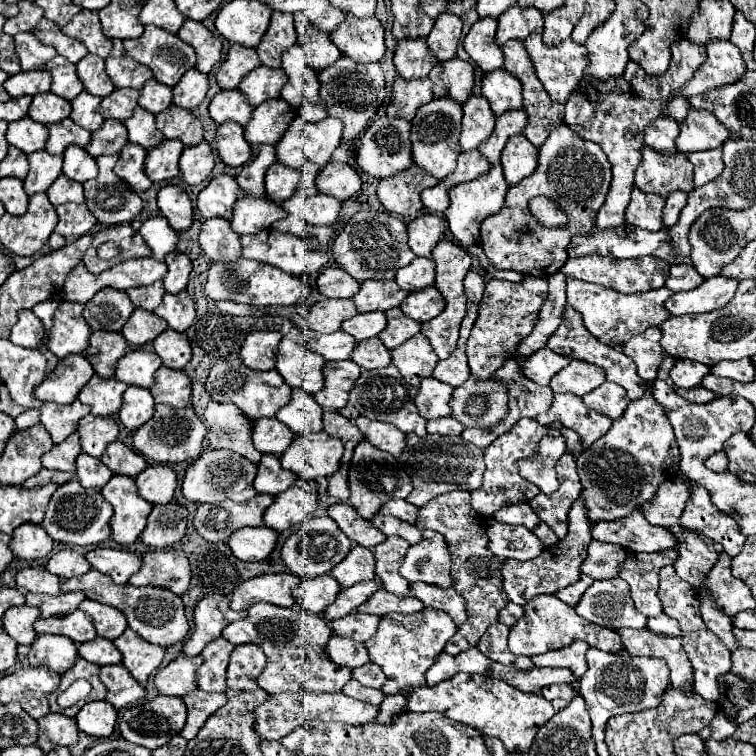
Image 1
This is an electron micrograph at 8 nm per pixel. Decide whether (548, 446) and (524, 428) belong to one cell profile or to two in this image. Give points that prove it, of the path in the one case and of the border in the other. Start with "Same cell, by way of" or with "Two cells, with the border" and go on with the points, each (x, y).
Two cells, with the border (540, 492), (537, 486), (522, 479), (517, 466), (520, 460), (532, 457), (539, 441), (544, 436), (549, 435)

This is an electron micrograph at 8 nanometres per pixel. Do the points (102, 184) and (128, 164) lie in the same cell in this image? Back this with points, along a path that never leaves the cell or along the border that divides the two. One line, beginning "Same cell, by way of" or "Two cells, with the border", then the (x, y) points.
Two cells, with the border (118, 155), (114, 172), (121, 179), (124, 179), (133, 191), (140, 194)

